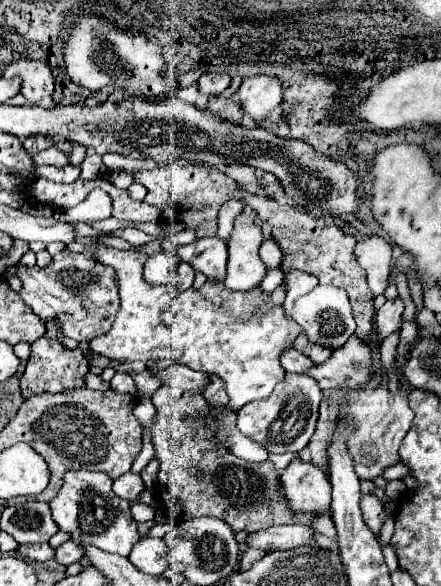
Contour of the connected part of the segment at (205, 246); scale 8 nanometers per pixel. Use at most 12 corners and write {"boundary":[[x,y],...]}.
{"boundary":[[220,237],[178,247],[180,259],[208,279],[224,279],[228,249]]}

